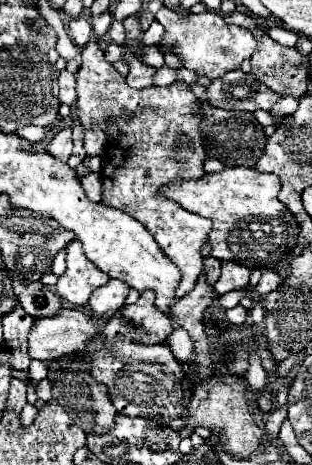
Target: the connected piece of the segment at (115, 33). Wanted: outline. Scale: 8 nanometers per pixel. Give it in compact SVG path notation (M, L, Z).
M113 21L113 23L111 23L111 27L109 27L107 37L109 37L113 43L123 45L123 43L125 43L125 31L123 31L123 25L121 25L119 21Z

